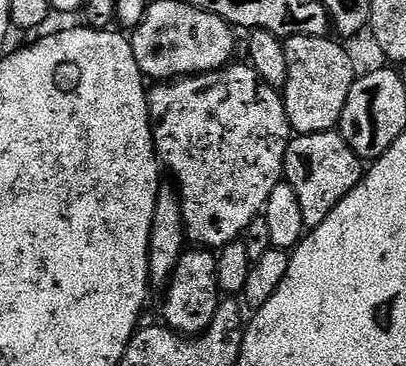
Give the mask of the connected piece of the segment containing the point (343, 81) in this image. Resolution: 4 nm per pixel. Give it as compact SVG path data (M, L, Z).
M301 32L290 33L293 35L283 43L287 62L286 80L283 85L285 115L288 116L289 125L294 131L324 130L332 127L341 117L341 109L355 77L353 62L336 37L333 39L324 38L321 34L297 33Z

